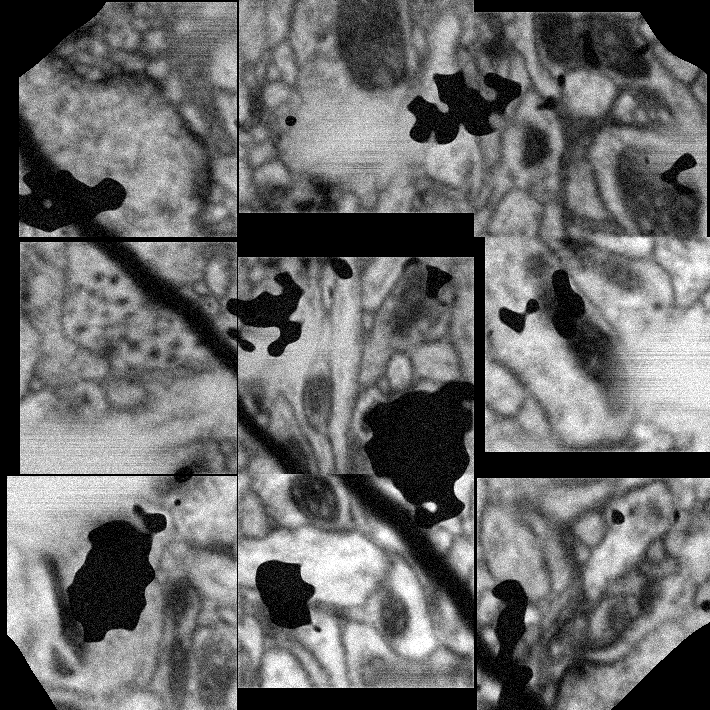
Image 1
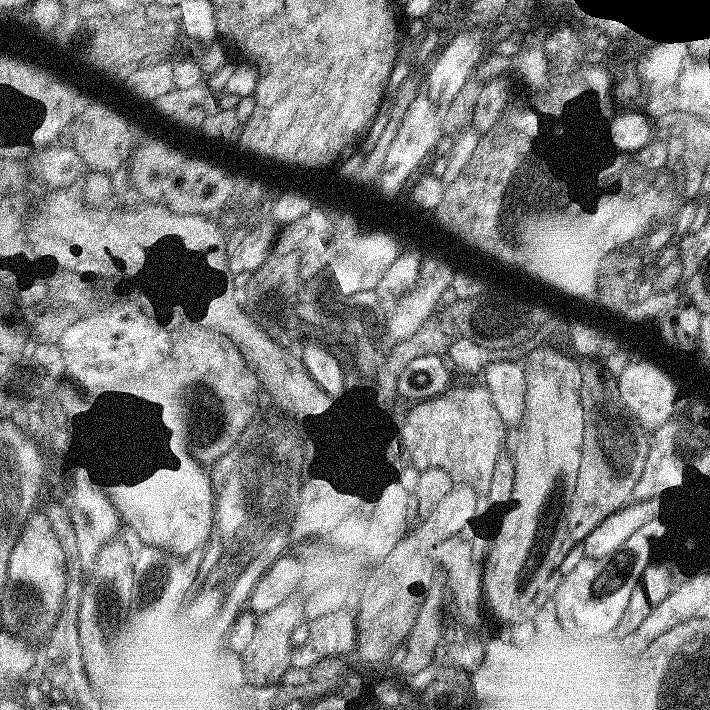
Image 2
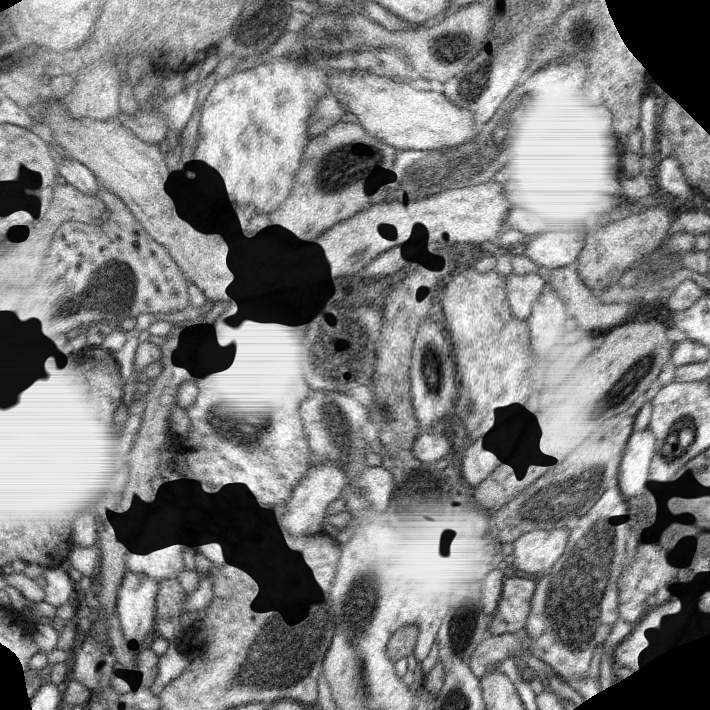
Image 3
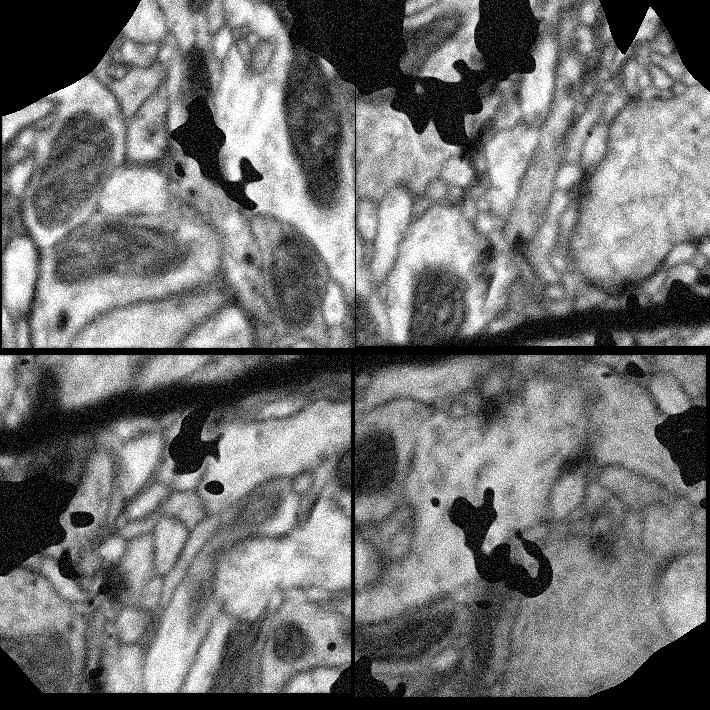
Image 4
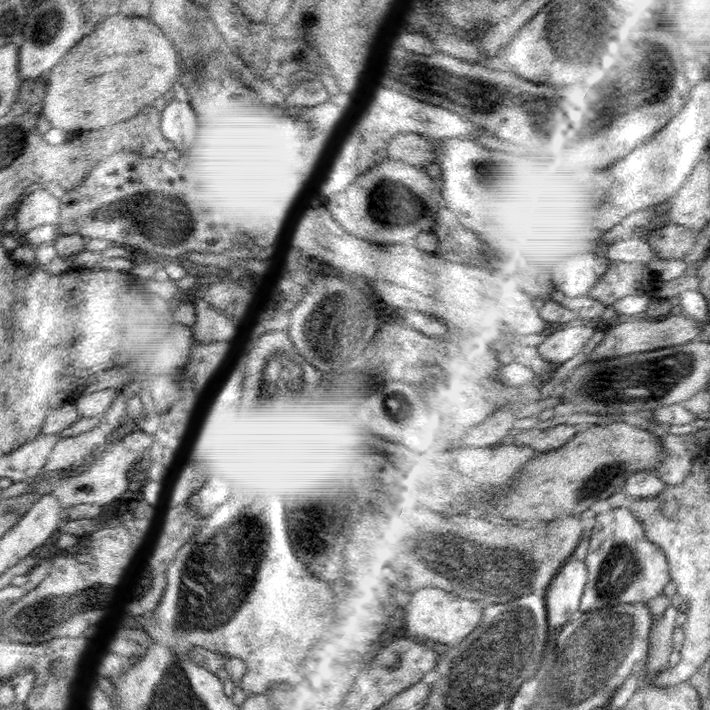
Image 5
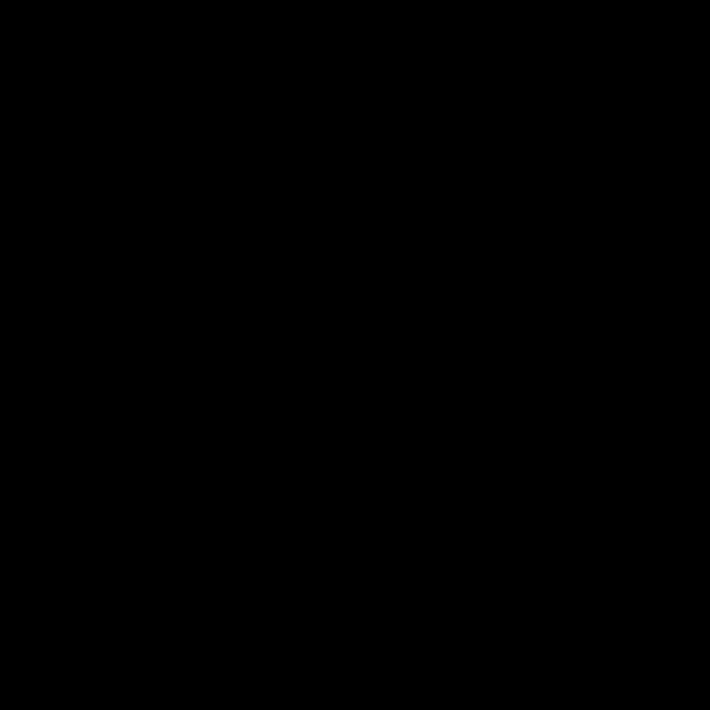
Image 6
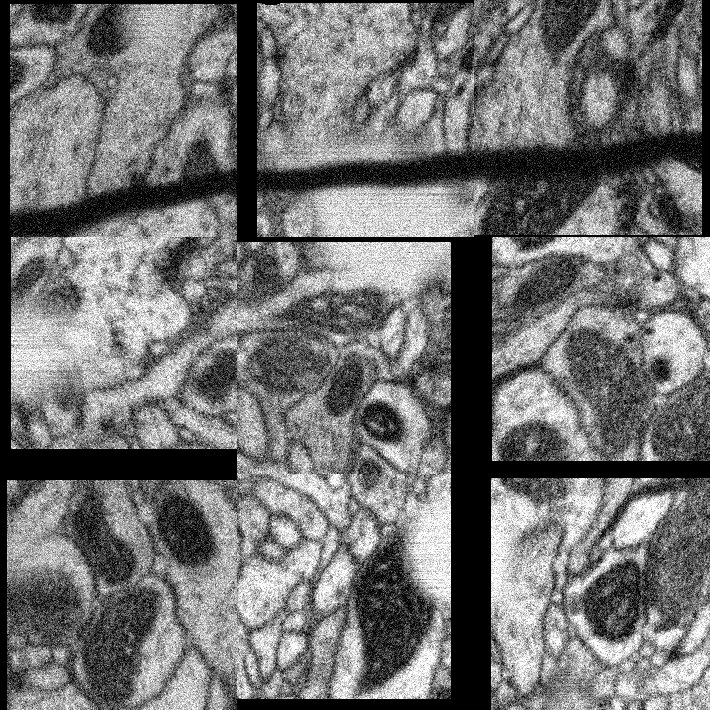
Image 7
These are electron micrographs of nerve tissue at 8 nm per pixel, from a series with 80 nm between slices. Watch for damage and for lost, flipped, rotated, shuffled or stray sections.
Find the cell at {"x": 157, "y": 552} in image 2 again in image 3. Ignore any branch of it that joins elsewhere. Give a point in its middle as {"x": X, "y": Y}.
{"x": 527, "y": 10}

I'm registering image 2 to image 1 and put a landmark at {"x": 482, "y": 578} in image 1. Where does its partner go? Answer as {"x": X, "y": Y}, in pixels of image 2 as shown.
{"x": 358, "y": 575}

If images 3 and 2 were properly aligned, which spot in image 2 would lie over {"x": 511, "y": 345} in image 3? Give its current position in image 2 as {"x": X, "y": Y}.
{"x": 462, "y": 452}

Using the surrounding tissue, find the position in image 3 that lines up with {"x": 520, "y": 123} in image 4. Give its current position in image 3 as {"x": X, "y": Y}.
{"x": 149, "y": 586}

